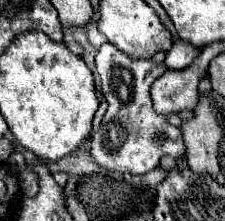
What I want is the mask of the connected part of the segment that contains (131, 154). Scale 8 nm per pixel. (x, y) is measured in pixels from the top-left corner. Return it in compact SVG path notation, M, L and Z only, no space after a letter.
M104 43L96 53L96 69L102 79L102 93L108 101L108 111L102 119L102 127L90 139L92 161L120 173L144 175L160 167L160 159L170 155L176 161L186 163L186 143L182 131L168 123L166 117L154 113L150 101L150 85L166 71L164 63L156 65L150 59L132 61L126 53Z

